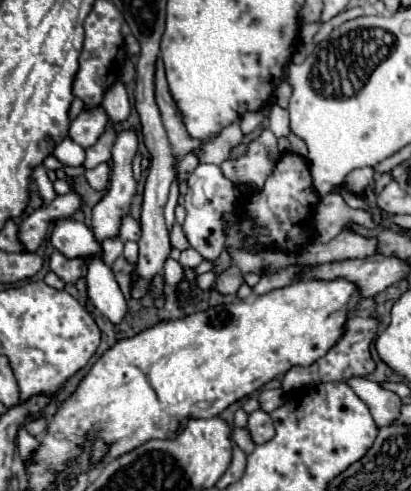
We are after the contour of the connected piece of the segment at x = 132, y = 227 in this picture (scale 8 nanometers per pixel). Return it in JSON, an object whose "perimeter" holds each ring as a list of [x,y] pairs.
{"perimeter":[[[126,215],[120,225],[120,239],[122,241],[138,241],[140,239],[140,225],[136,219]]]}

